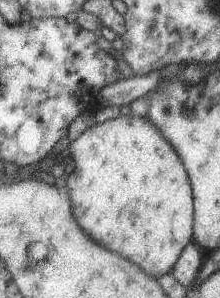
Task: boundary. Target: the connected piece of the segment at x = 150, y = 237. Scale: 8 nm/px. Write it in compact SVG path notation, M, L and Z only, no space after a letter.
M119 115L86 128L68 145L74 170L66 178L72 216L96 244L134 262L145 274L159 278L172 271L182 248L192 241L193 200L184 166L160 130L144 117Z

